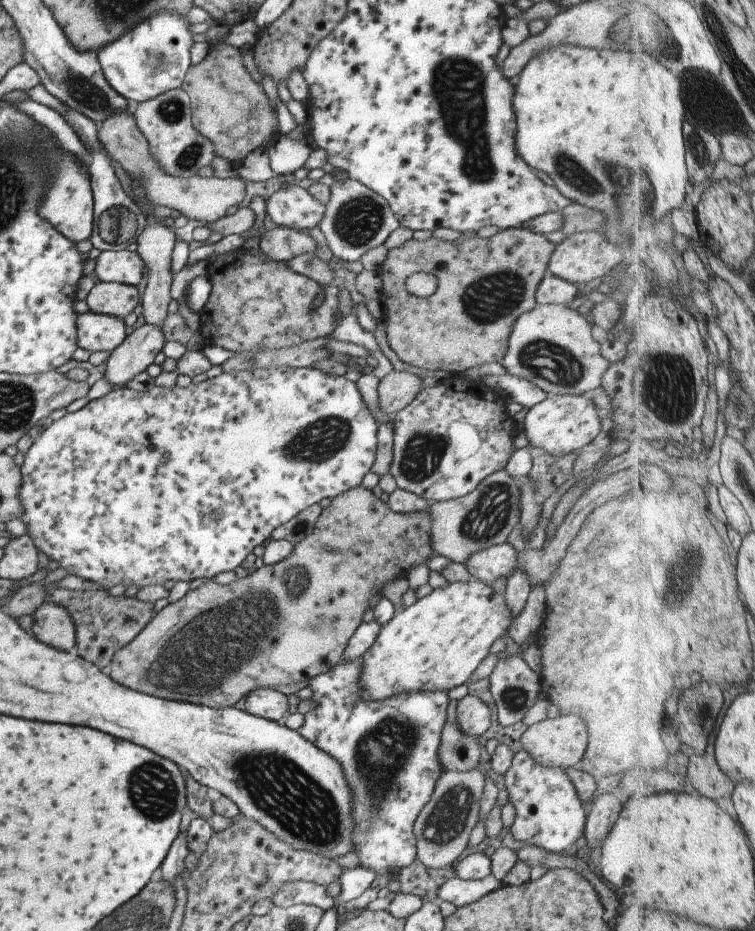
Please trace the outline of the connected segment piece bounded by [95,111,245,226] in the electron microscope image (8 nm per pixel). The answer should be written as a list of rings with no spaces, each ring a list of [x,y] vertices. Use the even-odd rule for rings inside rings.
[[[117,111],[107,115],[103,122],[95,123],[98,142],[105,152],[123,168],[128,177],[137,179],[140,187],[150,203],[173,208],[191,220],[201,220],[210,226],[225,214],[227,208],[235,206],[245,198],[245,180],[241,177],[215,178],[193,175],[188,179],[180,179],[167,175],[148,151],[148,144],[137,128],[134,116],[128,111]]]

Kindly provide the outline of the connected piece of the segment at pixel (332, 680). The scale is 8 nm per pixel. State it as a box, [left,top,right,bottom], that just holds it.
[297,657,448,874]

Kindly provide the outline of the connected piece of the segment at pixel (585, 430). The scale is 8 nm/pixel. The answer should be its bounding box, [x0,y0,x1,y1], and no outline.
[521,395,606,456]

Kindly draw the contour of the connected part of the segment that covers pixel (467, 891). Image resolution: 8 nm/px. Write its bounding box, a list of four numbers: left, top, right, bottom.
[438,874,502,908]

